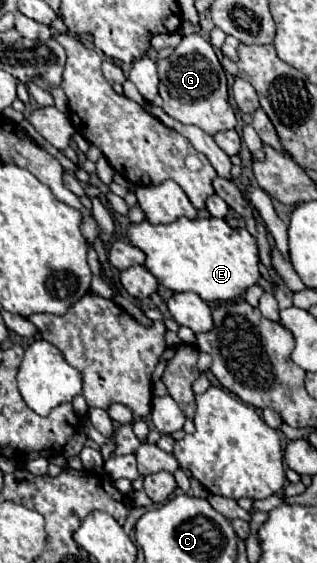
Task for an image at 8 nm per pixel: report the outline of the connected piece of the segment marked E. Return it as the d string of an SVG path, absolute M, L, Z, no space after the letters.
M179 218L173 224L151 224L143 220L129 224L127 240L131 246L145 252L143 266L163 282L163 286L173 292L195 292L205 302L239 298L261 278L255 238L245 228L231 228L219 218Z

